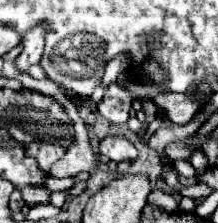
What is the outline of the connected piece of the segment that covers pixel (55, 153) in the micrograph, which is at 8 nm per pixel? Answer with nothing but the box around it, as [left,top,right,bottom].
[23,143,65,173]

